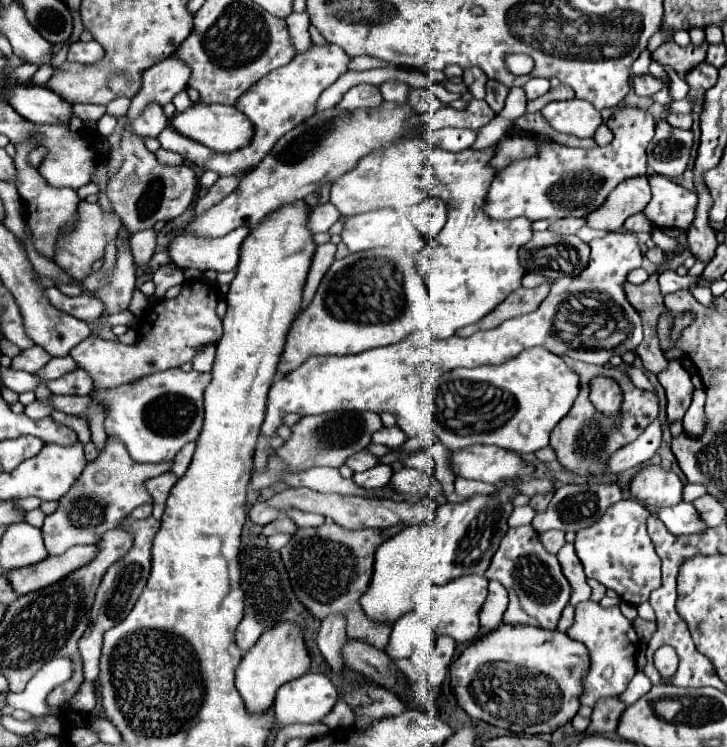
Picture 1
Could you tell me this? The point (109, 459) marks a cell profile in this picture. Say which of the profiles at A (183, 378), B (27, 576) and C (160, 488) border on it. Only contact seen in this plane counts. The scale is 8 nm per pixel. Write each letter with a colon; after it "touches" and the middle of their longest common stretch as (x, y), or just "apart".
A: touches (131, 456)
B: touches (71, 547)
C: touches (150, 478)

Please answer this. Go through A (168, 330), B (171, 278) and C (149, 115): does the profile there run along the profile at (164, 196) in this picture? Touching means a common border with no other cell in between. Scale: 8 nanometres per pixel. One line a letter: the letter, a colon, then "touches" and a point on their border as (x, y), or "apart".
A: apart
B: apart
C: touches (134, 131)

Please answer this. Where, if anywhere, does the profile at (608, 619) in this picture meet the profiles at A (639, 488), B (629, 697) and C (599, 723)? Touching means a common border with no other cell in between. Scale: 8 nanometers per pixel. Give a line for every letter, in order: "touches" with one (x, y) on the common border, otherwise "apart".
A: apart
B: touches (629, 683)
C: touches (604, 697)

